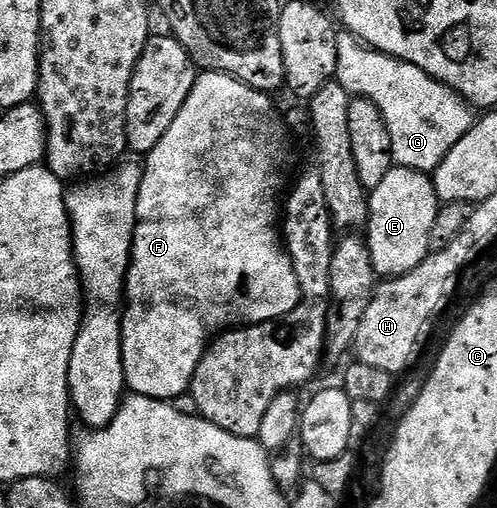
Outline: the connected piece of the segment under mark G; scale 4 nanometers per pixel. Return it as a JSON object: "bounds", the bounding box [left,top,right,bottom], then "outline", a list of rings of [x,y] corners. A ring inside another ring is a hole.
{"bounds":[334,31,475,174],"outline":[[[349,31],[338,34],[334,75],[351,98],[368,99],[384,115],[388,135],[392,135],[392,155],[397,168],[433,174],[448,151],[474,126],[475,110],[454,89],[432,79],[412,63],[362,44]]]}

